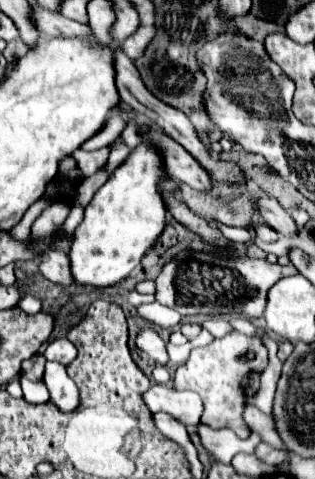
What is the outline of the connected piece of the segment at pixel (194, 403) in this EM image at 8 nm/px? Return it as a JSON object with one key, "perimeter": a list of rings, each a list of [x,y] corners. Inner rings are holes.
{"perimeter":[[[154,383],[144,393],[144,403],[152,413],[164,411],[174,415],[176,419],[182,419],[184,425],[196,425],[202,415],[202,401],[196,393],[182,393],[170,389],[170,383]]]}

